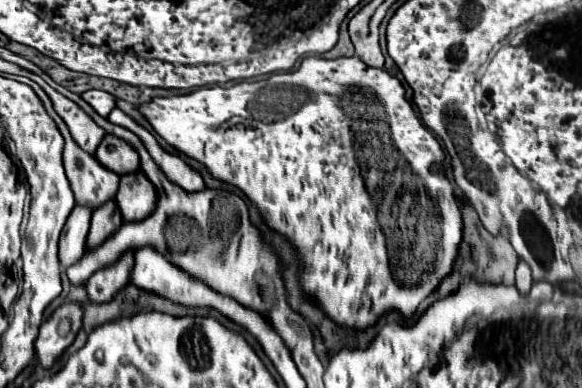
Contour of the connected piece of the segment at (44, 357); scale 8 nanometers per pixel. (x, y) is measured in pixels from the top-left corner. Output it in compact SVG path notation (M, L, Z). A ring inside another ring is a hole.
M77 301L63 303L43 325L35 341L35 349L43 367L51 367L53 361L73 343L83 319L83 305Z

